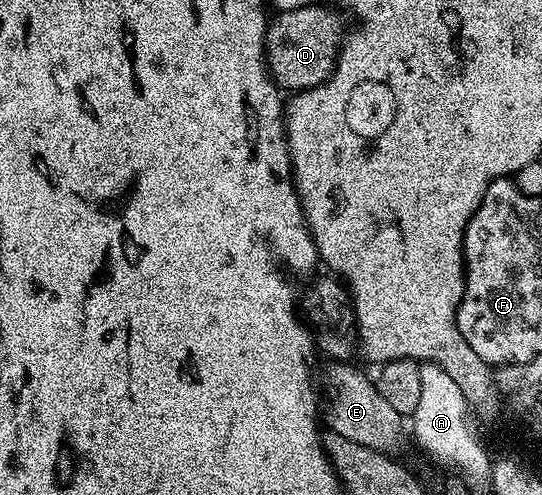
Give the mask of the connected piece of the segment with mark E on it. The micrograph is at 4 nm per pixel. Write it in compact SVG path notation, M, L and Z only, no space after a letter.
M332 361L328 363L329 367L324 371L324 387L328 390L328 399L326 395L326 415L328 411L327 426L338 432L342 437L350 437L350 441L358 441L358 445L366 445L366 449L380 451L383 455L395 456L396 451L404 447L404 431L406 435L406 419L398 413L398 409L392 408L390 404L378 393L376 384L371 374L367 375L364 371L352 367L348 361Z

